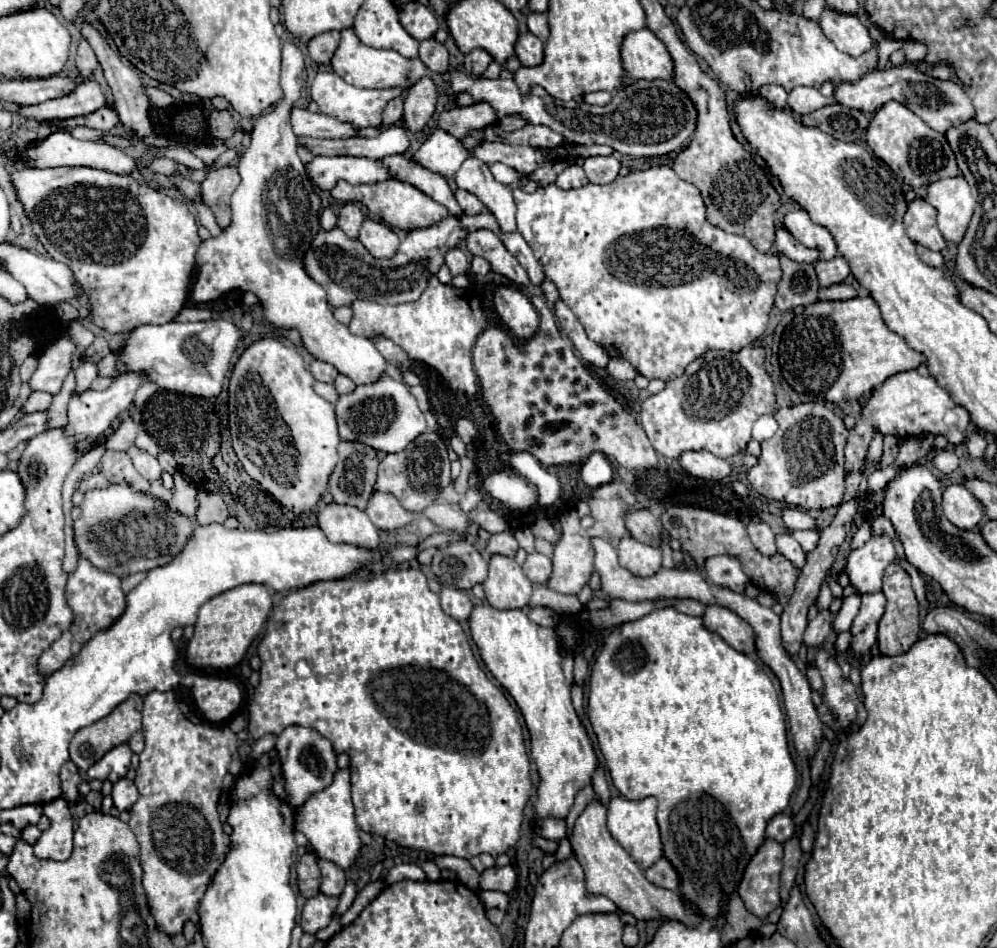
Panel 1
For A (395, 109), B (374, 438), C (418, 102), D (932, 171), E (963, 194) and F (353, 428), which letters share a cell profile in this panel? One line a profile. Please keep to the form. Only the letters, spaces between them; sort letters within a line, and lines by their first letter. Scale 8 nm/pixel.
A
B F
C
D
E

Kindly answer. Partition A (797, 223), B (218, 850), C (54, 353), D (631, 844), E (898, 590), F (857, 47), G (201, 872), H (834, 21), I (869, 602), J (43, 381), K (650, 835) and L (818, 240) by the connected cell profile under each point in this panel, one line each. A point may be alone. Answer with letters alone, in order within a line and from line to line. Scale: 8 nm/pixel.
A L
B G
C J
D K
E
F H
I

